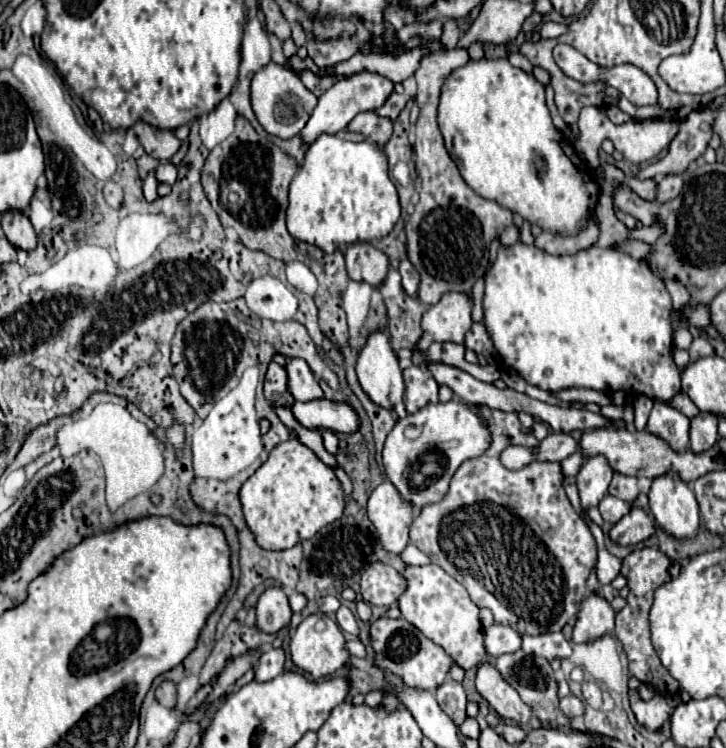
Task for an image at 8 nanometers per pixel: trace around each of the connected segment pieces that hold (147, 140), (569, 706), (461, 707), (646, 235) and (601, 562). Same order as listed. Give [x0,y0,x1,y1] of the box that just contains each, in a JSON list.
[[134,123,180,161],[560,695,584,717],[436,681,466,725],[630,225,662,243],[596,543,620,585]]

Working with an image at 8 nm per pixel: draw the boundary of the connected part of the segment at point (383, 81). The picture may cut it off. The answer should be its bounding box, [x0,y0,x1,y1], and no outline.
[300,71,394,143]

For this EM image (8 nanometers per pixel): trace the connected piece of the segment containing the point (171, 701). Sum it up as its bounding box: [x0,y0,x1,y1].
[156,681,176,709]

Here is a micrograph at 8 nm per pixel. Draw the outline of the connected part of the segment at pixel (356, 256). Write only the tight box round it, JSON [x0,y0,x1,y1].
[346,243,388,287]

